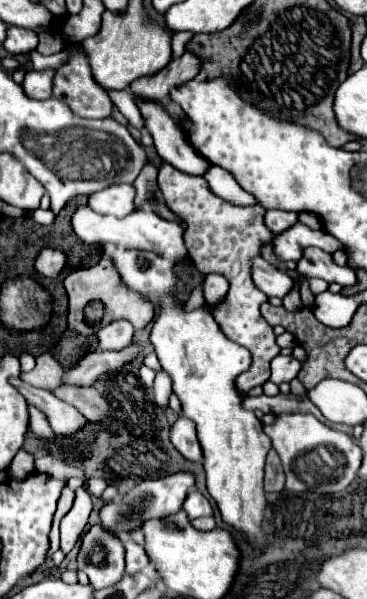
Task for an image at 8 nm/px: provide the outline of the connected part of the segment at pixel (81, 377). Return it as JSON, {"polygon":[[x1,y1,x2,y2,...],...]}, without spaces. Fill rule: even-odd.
{"polygon":[[135,340,123,350,95,350,87,352,75,366,65,370,63,384,69,386,95,386,103,374,115,372,135,360,141,354,143,346]]}

